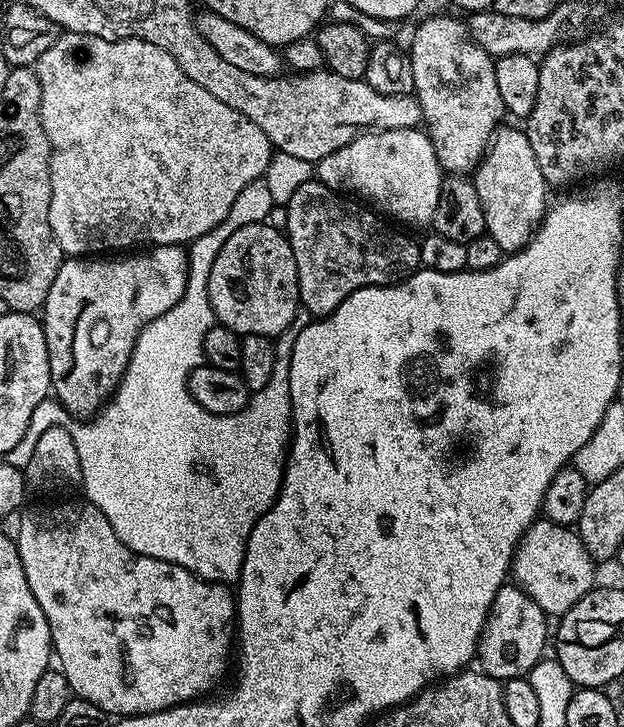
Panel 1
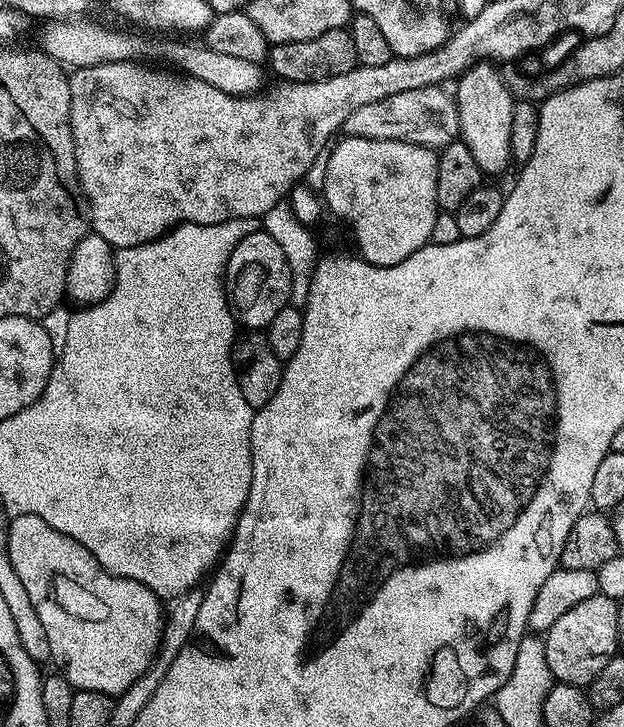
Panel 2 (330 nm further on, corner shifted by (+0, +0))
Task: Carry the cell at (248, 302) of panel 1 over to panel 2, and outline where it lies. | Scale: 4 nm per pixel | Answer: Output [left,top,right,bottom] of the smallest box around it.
[224,230,293,330]

